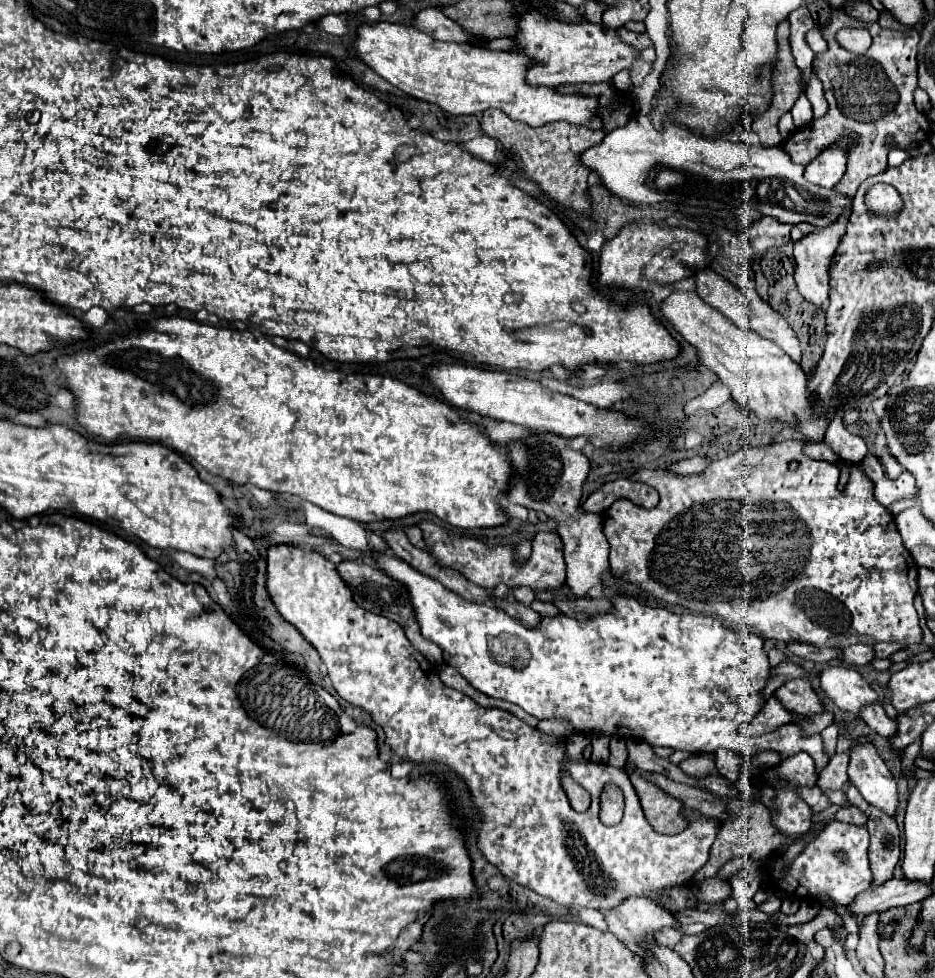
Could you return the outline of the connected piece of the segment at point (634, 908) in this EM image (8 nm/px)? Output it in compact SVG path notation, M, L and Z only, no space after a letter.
M629 896L619 906L603 912L607 928L611 934L615 934L631 952L641 954L643 948L643 936L653 934L661 928L675 926L675 918L659 908L649 898L637 898Z

